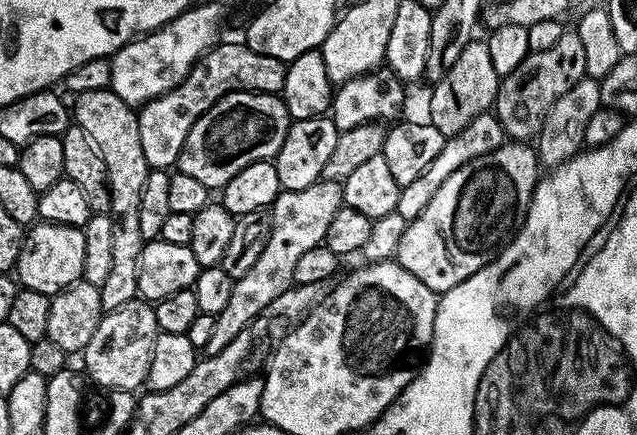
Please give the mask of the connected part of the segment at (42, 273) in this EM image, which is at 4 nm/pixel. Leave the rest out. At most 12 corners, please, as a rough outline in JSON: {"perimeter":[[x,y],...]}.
{"perimeter":[[39,220],[16,266],[24,289],[56,294],[82,280],[81,229]]}

